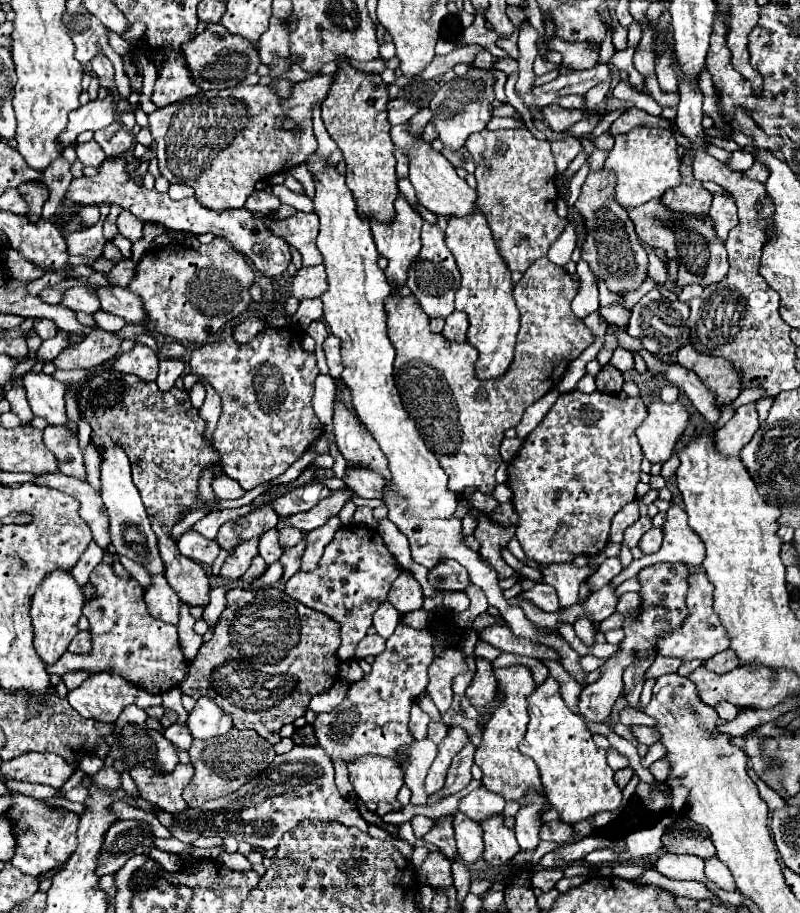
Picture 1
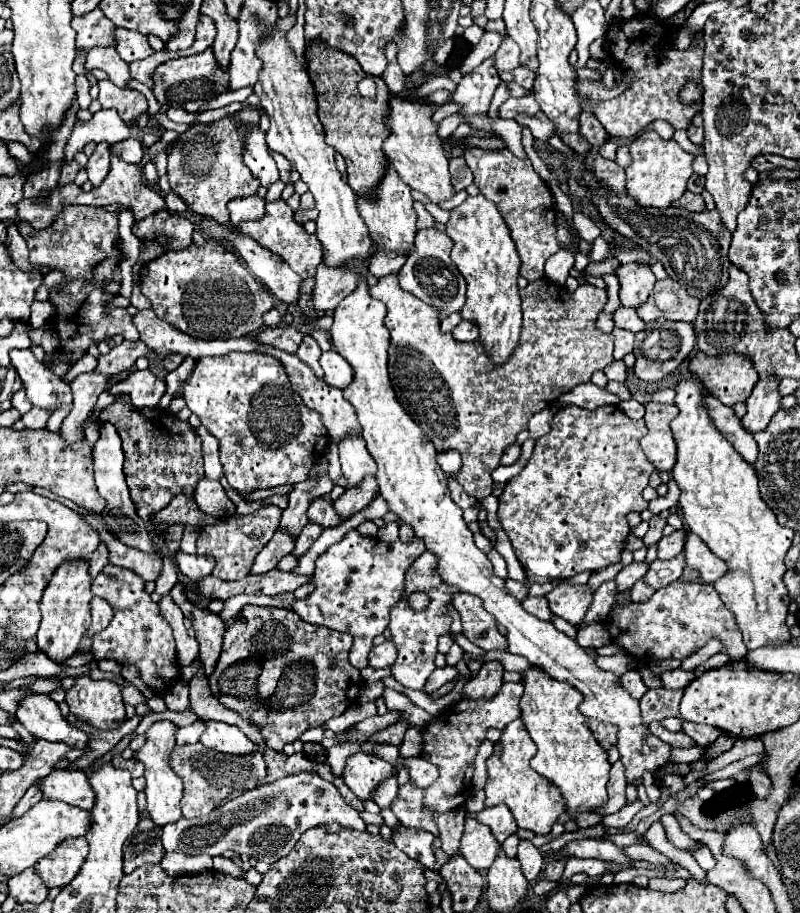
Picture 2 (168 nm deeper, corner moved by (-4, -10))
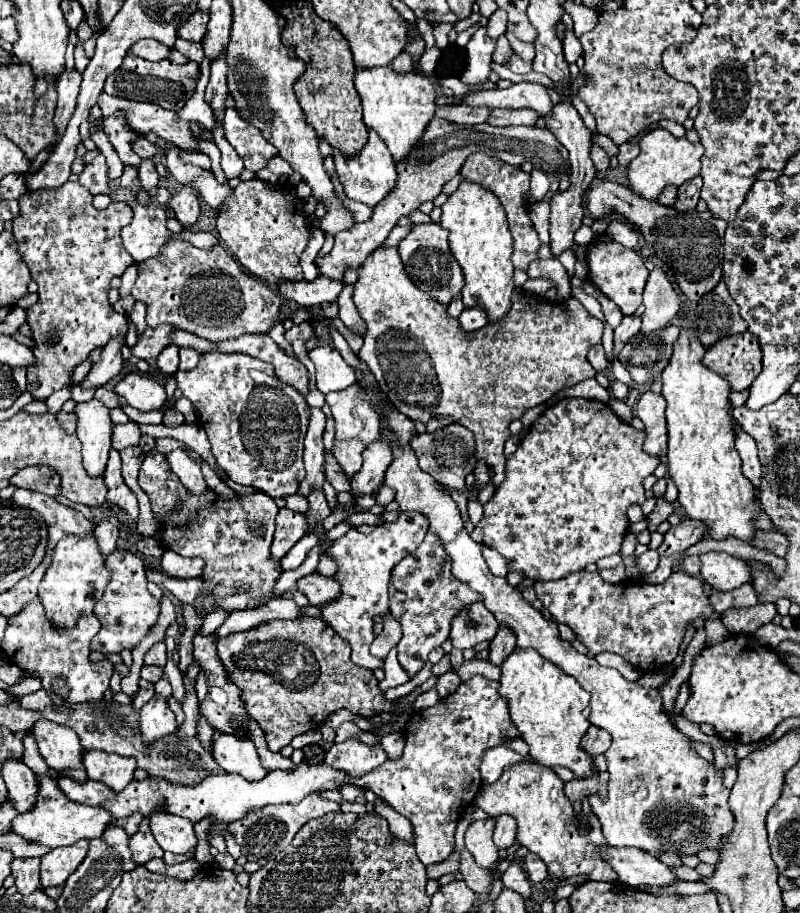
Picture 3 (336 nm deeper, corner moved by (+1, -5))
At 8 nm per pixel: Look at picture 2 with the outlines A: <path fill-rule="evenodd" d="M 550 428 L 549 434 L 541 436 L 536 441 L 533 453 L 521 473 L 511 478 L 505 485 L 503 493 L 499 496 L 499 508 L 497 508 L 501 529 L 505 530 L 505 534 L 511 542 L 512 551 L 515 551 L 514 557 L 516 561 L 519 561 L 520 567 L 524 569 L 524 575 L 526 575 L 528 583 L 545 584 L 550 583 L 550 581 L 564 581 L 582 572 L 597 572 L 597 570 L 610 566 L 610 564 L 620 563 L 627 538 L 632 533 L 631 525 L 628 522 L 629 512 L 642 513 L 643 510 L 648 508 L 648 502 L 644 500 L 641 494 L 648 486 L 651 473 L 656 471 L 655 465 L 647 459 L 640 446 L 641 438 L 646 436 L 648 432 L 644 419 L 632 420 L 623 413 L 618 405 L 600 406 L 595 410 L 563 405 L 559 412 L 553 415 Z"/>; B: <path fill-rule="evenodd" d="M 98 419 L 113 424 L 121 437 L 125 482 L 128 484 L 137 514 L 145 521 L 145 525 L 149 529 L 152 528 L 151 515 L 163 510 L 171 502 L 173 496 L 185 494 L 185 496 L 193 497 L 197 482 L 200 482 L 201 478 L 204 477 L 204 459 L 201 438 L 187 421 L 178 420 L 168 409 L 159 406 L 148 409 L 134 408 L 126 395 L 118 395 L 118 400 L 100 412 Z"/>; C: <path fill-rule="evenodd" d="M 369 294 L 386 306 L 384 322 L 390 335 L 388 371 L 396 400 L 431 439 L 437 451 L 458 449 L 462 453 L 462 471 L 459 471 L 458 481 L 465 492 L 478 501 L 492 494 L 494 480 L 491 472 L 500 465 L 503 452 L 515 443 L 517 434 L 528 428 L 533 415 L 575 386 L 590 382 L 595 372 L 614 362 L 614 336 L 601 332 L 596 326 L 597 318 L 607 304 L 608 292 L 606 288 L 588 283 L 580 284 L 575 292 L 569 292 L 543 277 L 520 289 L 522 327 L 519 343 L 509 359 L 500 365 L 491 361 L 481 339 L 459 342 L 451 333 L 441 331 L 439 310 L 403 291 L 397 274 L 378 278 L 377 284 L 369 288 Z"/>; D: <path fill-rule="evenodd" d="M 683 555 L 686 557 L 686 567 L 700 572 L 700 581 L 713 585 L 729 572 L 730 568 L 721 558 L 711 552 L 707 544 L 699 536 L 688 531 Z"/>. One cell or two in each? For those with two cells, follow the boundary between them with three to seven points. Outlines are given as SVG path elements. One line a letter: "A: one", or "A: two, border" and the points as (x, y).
A: one
B: one
C: one
D: one

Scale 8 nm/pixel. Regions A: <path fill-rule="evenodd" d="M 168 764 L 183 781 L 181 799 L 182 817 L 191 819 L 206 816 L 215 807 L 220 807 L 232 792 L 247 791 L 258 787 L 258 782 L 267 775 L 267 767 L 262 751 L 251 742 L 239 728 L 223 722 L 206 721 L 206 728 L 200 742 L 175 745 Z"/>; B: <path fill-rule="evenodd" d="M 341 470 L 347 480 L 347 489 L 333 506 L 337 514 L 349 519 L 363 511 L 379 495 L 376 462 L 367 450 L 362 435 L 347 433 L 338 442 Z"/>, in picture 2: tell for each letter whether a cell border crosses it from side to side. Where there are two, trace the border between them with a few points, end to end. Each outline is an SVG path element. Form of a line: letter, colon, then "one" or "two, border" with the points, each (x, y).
A: two, border (199, 742), (213, 750), (232, 755), (252, 754), (257, 748)
B: two, border (375, 475), (368, 474), (358, 484), (347, 489)

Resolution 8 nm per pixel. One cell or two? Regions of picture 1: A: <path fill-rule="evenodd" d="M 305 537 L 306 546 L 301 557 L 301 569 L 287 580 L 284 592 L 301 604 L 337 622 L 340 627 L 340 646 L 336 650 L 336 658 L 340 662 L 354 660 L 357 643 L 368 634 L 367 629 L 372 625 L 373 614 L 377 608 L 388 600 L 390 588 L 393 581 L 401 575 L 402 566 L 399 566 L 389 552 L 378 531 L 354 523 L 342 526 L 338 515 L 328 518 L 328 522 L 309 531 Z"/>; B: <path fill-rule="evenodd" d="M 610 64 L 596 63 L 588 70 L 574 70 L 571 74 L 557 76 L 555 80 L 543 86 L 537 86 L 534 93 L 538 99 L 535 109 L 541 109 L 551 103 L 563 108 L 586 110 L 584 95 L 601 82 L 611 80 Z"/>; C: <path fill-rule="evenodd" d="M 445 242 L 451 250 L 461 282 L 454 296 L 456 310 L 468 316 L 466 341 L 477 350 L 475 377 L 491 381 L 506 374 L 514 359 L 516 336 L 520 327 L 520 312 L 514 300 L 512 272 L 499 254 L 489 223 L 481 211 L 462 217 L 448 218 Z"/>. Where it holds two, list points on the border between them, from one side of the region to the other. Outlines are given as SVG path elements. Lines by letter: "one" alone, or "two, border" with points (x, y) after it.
A: two, border (342, 527), (324, 546), (315, 567), (307, 570), (300, 569)
B: two, border (583, 97), (578, 94), (559, 95), (554, 102)
C: one

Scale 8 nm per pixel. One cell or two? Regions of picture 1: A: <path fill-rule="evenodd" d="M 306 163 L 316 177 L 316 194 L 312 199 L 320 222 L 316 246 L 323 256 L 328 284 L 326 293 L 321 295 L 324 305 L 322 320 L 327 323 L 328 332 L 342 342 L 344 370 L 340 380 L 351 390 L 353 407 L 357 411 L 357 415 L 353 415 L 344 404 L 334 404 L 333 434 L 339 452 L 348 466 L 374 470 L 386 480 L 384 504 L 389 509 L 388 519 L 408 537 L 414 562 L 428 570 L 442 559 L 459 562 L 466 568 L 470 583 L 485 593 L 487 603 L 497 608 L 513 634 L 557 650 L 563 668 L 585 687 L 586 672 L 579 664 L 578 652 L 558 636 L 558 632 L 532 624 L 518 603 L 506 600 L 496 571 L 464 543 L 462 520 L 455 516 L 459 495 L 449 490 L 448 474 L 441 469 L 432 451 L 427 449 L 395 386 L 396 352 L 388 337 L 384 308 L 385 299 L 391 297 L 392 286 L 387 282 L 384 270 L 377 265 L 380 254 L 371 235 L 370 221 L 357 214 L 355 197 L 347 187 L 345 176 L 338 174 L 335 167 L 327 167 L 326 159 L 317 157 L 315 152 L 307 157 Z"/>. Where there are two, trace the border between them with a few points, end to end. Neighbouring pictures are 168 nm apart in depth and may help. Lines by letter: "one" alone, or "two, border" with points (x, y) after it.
A: two, border (356, 415), (375, 440), (388, 462), (387, 467), (391, 477), (386, 483)

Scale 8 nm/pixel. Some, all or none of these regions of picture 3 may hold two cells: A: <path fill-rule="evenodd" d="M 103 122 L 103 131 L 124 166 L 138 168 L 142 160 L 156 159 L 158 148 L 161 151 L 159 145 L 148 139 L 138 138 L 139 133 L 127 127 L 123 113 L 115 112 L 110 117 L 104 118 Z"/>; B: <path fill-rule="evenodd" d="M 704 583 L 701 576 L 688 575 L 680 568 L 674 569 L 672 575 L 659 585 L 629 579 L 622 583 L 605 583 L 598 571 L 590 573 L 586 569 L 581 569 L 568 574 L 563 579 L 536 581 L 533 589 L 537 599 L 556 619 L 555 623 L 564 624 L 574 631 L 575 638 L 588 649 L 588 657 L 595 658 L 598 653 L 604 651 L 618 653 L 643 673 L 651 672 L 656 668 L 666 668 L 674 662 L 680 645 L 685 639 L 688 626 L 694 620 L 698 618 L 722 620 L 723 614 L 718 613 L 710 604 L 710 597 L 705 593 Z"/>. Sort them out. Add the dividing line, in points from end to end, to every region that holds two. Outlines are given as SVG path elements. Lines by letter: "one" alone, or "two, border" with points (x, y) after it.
A: two, border (137, 137), (132, 143), (132, 149), (143, 159)
B: one

